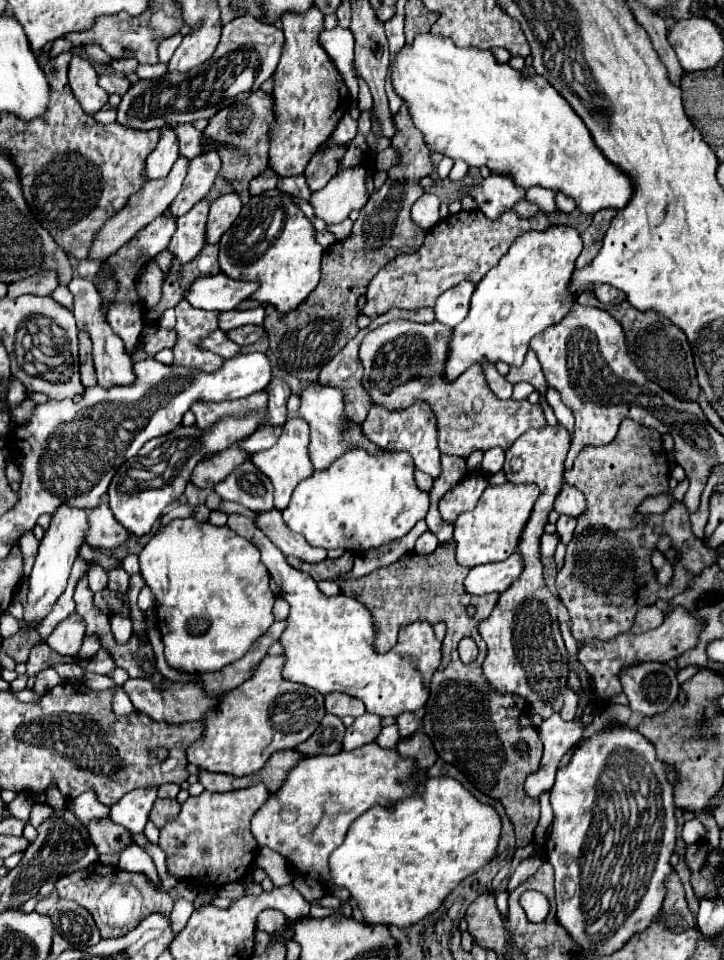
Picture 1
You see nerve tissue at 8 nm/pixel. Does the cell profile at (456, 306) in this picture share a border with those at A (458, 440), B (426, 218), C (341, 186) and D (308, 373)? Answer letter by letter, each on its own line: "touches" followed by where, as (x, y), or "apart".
A: touches (443, 324)
B: apart
C: apart
D: apart

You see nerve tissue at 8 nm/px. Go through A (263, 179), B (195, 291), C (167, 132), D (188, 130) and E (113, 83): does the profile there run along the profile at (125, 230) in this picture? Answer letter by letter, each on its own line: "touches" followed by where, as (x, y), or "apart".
A: apart
B: apart
C: touches (164, 175)
D: touches (184, 156)
E: apart

